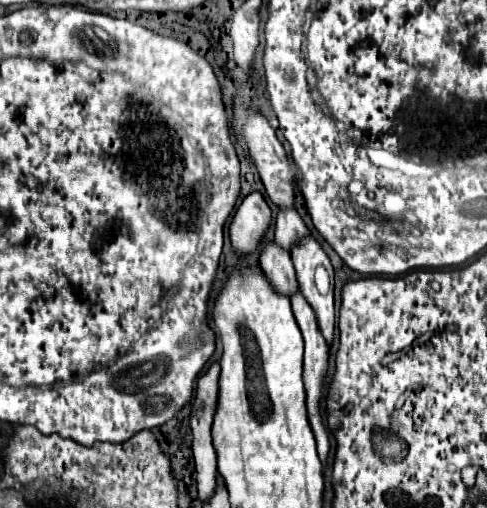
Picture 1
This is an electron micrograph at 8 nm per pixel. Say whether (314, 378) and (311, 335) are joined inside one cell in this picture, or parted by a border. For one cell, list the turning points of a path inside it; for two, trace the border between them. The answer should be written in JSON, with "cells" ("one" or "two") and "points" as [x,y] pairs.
{"cells":"one","points":[[310,374]]}

